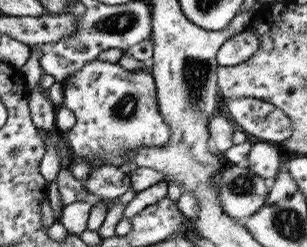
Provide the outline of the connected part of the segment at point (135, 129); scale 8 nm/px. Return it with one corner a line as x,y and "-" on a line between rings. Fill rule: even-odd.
92,61
85,63
76,73
60,82
61,106
74,114
74,125
64,131
72,155
90,163
112,167
128,164
123,158
134,149
161,146
168,141
170,131
162,121
156,103
156,87
148,69
126,71
118,63

